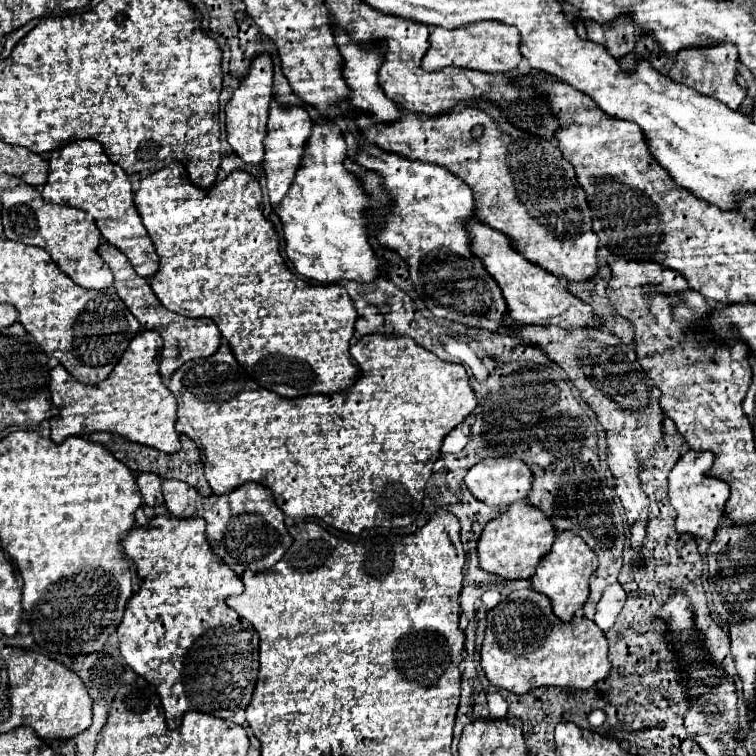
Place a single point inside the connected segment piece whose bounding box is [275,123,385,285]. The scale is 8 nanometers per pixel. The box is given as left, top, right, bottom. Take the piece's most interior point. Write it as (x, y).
(323, 215)

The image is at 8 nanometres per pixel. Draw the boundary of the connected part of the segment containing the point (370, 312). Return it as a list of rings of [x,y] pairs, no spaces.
[[[367,305],[363,311],[359,311],[359,317],[355,321],[355,331],[359,335],[367,335],[379,331],[381,325],[383,325],[383,315],[379,313],[379,309],[375,305]]]

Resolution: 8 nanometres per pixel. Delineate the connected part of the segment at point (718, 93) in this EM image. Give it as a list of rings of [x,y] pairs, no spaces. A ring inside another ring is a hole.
[[[731,43],[711,45],[711,49],[685,49],[683,53],[679,53],[677,59],[673,59],[673,65],[671,65],[671,69],[665,71],[665,75],[671,77],[675,83],[683,83],[683,85],[695,89],[701,95],[723,101],[731,109],[739,109],[745,99],[745,89],[741,89],[735,83],[737,63],[739,63],[739,55],[737,55],[735,45],[731,45]]]

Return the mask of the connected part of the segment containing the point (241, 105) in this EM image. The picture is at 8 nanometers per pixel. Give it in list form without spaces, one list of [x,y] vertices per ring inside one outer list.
[[[259,53],[249,67],[249,73],[241,79],[241,85],[235,89],[233,97],[229,99],[225,113],[227,113],[227,141],[233,151],[247,163],[259,165],[263,161],[263,139],[265,139],[265,125],[269,115],[269,103],[273,99],[273,63],[269,53]]]

